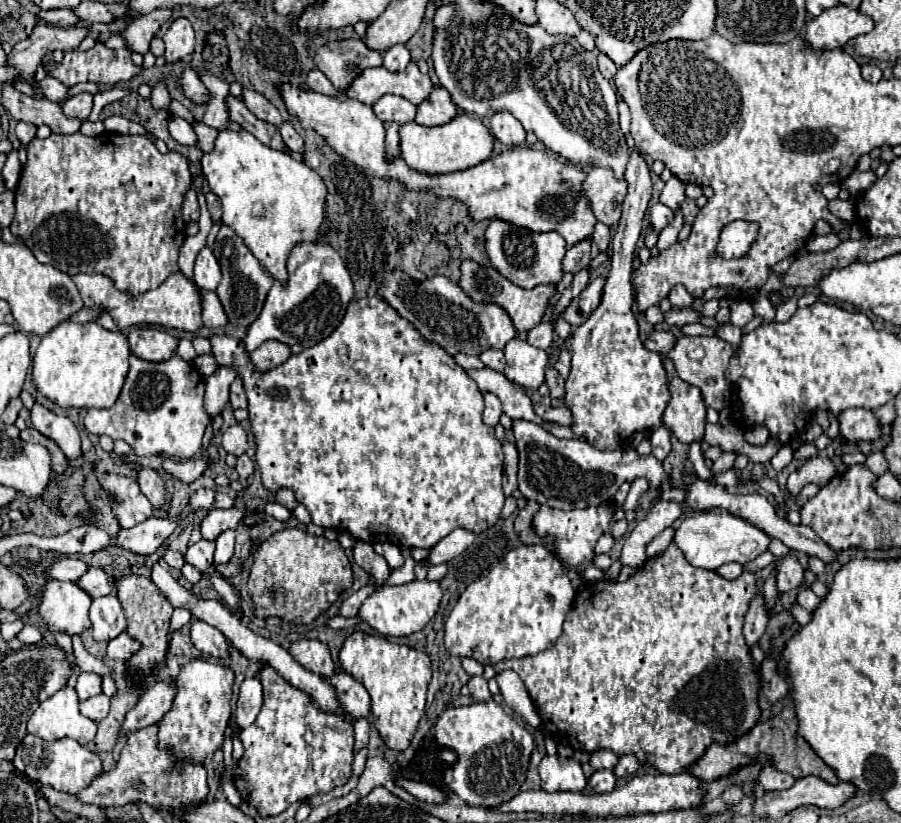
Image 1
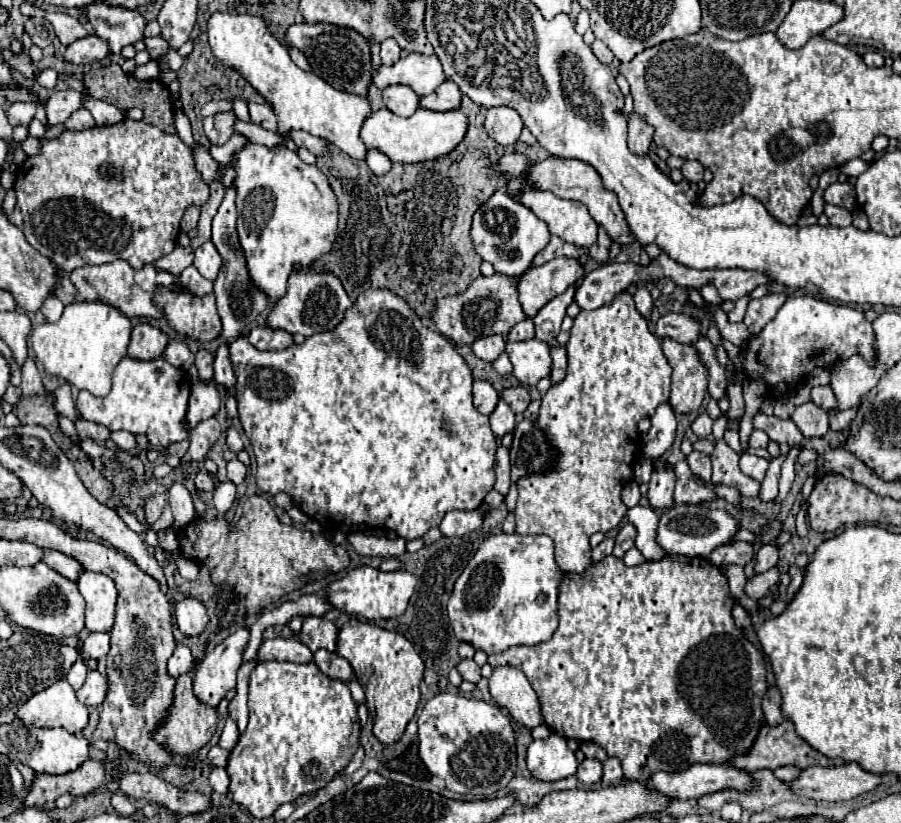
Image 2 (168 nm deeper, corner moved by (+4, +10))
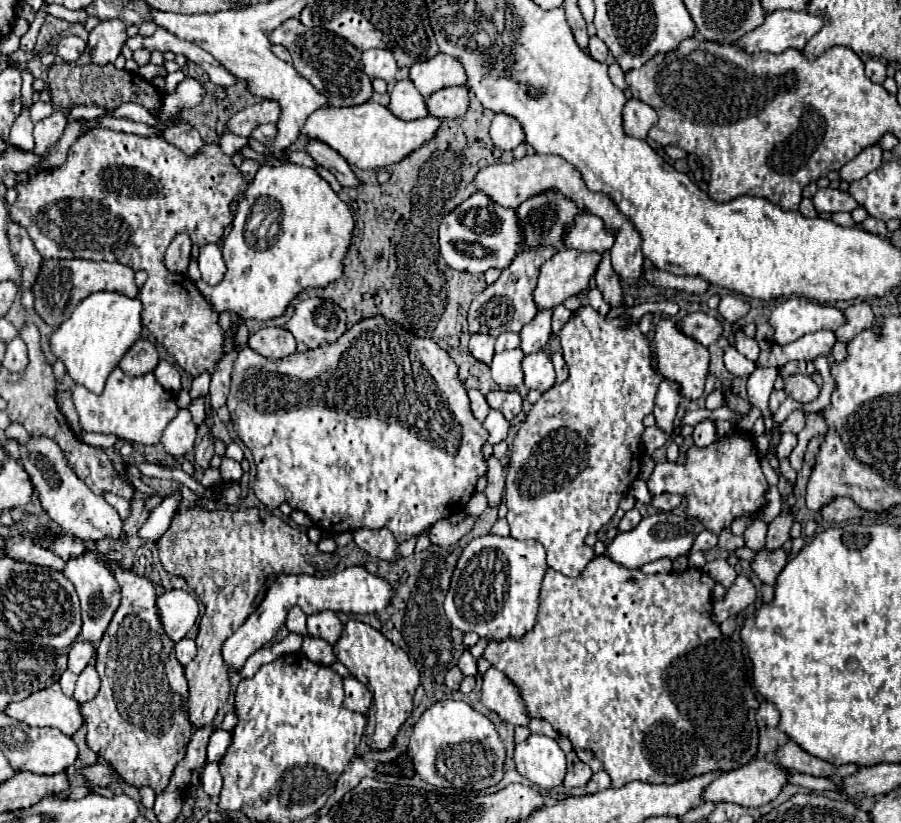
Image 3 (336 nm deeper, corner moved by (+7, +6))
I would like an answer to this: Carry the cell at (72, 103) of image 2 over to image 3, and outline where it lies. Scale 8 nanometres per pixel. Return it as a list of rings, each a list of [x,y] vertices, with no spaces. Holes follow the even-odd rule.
[[[56,109],[50,117],[42,119],[40,123],[36,123],[34,127],[34,155],[46,155],[56,141],[62,137],[66,127],[66,117],[62,109]]]

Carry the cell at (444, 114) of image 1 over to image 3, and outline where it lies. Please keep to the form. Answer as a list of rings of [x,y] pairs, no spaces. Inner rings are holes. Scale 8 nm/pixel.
[[[446,87],[426,99],[430,115],[438,119],[456,119],[468,109],[468,87]]]

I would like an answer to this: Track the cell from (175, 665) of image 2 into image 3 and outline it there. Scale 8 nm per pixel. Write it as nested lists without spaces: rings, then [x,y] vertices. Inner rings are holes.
[[[184,637],[182,641],[176,643],[176,657],[182,665],[188,665],[196,657],[196,641]]]

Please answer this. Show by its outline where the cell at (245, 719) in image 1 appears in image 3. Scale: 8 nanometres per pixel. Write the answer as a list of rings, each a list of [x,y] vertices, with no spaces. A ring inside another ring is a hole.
[[[216,729],[212,733],[212,737],[210,737],[210,741],[208,741],[208,749],[206,749],[208,757],[206,759],[210,763],[218,763],[224,757],[224,753],[226,753],[228,743],[230,743],[230,733],[222,731],[222,729]]]

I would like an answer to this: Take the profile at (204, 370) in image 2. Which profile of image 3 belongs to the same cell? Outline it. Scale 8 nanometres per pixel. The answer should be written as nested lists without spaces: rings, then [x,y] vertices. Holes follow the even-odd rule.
[[[200,397],[200,399],[192,401],[192,405],[190,405],[190,413],[192,413],[192,419],[194,419],[196,427],[200,427],[200,423],[202,423],[202,421],[204,421],[204,417],[206,417],[206,409],[204,409],[204,397]]]

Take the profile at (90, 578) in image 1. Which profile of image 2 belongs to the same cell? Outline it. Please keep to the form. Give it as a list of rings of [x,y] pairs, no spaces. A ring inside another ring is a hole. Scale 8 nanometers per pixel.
[[[47,549],[43,561],[45,561],[51,569],[55,569],[57,573],[61,573],[63,577],[67,577],[67,579],[71,579],[71,581],[79,579],[79,571],[85,571],[83,565],[81,565],[77,559],[71,559],[69,555],[63,555],[63,553],[59,553],[59,551],[49,551],[49,549]]]

